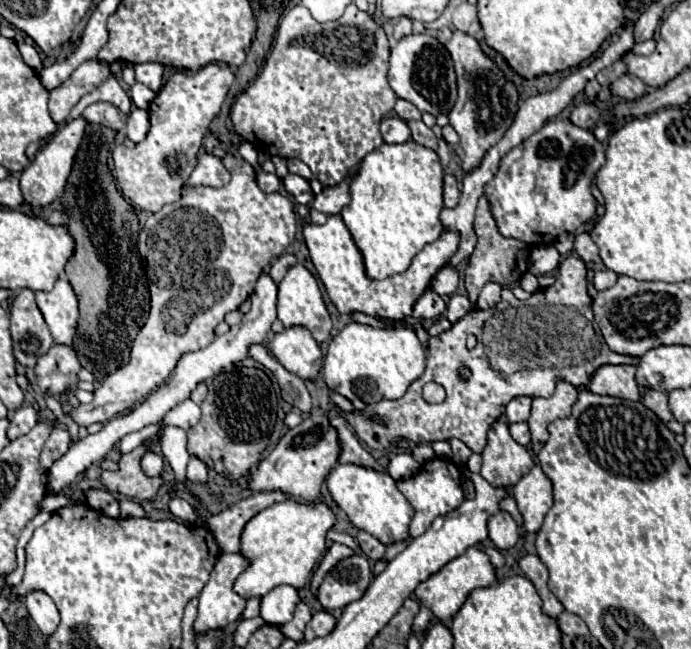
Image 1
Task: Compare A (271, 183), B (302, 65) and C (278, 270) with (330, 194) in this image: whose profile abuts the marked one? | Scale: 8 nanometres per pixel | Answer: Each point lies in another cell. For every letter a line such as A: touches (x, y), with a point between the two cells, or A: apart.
A: apart
B: touches (340, 181)
C: apart

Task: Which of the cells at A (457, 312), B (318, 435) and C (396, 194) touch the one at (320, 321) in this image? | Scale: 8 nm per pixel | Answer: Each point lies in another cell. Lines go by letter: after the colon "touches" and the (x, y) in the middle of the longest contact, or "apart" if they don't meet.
A: apart
B: apart
C: apart

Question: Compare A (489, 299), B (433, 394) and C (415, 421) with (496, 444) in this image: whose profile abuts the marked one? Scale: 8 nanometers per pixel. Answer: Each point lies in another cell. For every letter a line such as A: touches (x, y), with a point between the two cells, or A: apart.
A: apart
B: apart
C: touches (487, 432)

